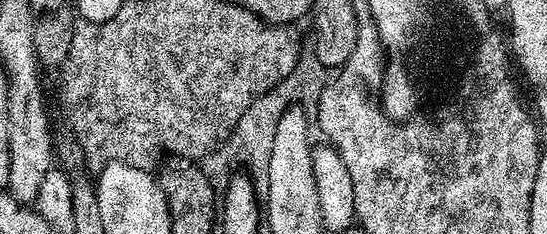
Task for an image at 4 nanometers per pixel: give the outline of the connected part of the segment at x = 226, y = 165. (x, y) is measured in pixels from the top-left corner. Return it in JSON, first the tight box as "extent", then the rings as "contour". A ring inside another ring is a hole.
{"extent":[200,22,326,197],"contour":[[[311,22],[303,40],[301,57],[298,58],[295,69],[288,73],[288,77],[282,78],[272,90],[253,102],[237,121],[225,143],[200,161],[202,172],[208,178],[215,192],[225,192],[234,173],[232,169],[237,167],[242,157],[253,171],[251,174],[254,176],[257,194],[262,197],[267,195],[270,186],[269,162],[272,157],[273,142],[276,139],[276,125],[288,108],[299,106],[308,99],[315,100],[323,86],[324,78],[322,79],[322,75],[326,73],[326,69],[322,66],[322,62],[315,57],[317,52],[318,26]]]}

